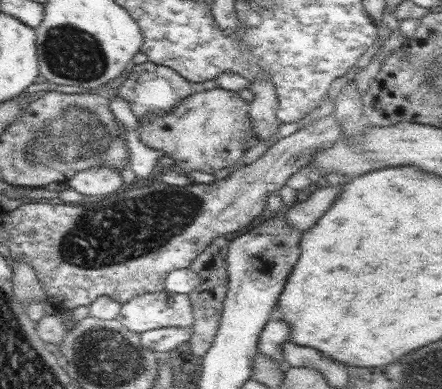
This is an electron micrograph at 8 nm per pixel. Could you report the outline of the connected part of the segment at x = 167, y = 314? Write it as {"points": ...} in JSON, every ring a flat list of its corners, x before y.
{"points":[[164,289,132,297,121,305,117,319,138,334,160,327,190,328,193,326,193,308,189,295]]}

